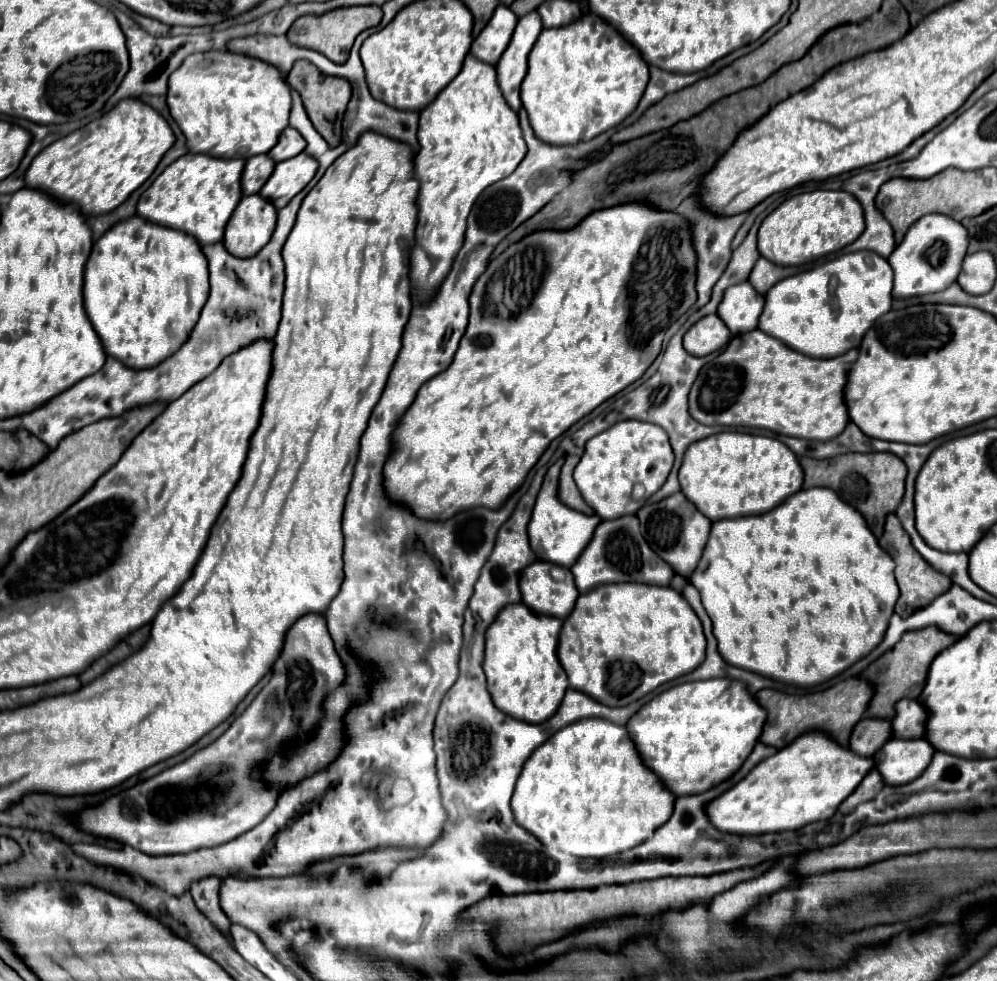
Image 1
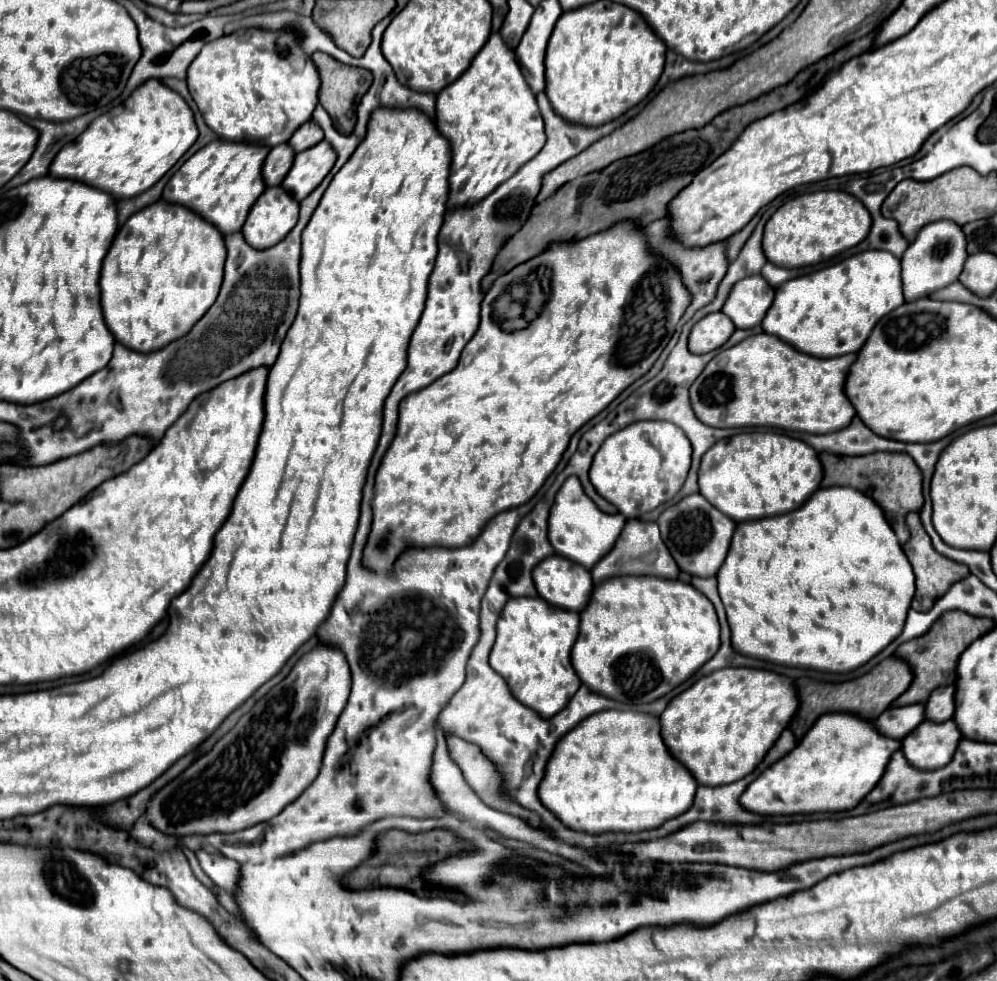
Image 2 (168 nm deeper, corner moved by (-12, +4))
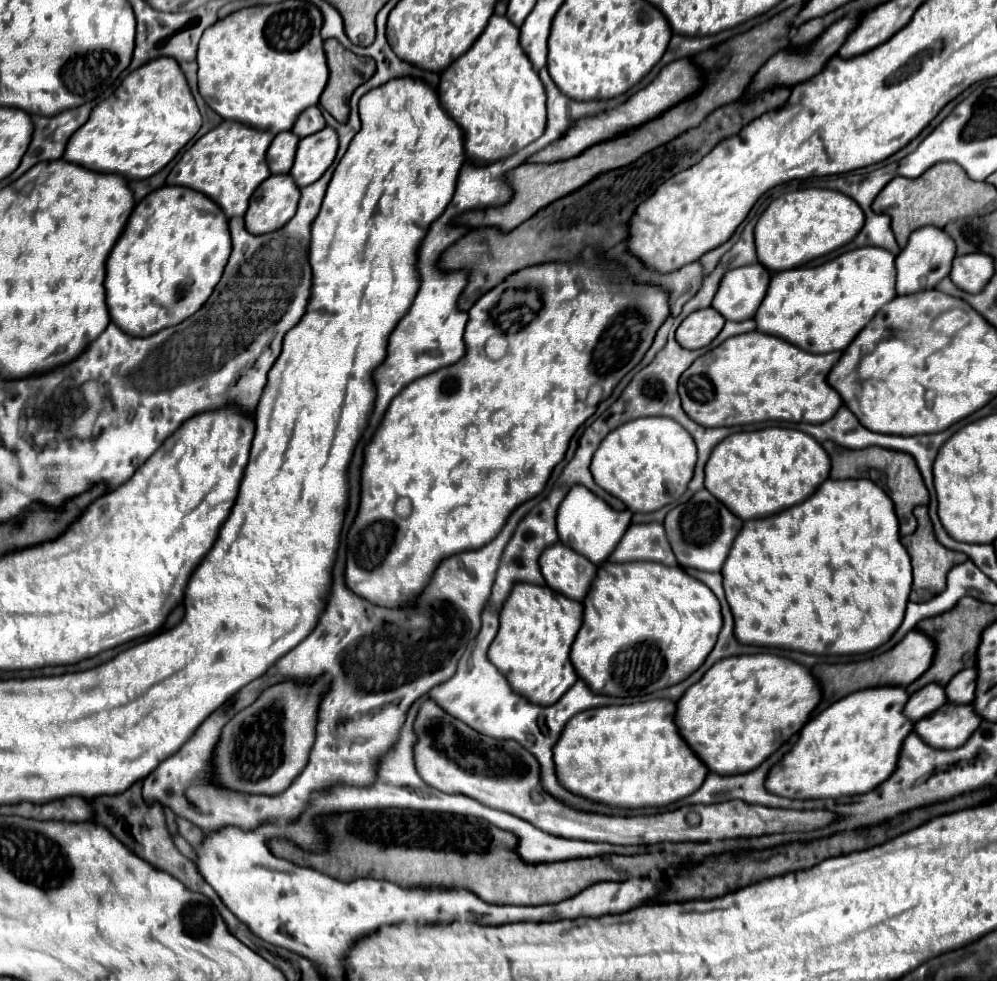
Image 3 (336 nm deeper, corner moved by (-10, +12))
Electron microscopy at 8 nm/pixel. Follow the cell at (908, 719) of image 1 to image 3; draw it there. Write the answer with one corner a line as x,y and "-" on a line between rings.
976,670
958,672
946,686
946,700
952,704
970,704
976,690

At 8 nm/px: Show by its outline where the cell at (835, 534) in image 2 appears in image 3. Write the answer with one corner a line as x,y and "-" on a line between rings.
826,480
818,486
818,490
804,500
798,506
792,506
784,512
766,516
766,518
756,518
756,520
746,520
742,530
738,532
732,550
724,562
722,568
724,576
724,590
726,590
726,600
732,608
734,614
734,634
742,644
758,644
758,646
782,646
788,650
798,650
806,654
834,654
834,656
844,656
844,654
866,654
882,646
892,638
892,634
900,628
910,596
910,586
912,586
912,566
910,566
910,556
906,548
900,542
898,534
898,518
894,514
894,504
892,500
870,480

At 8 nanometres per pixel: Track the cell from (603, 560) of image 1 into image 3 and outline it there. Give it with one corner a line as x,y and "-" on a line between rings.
660,522
646,524
630,524
628,532
622,536
620,544
608,558
610,562
634,562
648,560
660,562
664,566
676,566
676,558
664,534

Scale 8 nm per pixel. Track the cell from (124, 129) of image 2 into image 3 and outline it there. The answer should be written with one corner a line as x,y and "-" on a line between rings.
152,60
152,64
144,64
144,68
128,74
110,98
94,106
88,122
70,136
62,158
94,172
120,174
128,180
142,180
160,172
194,138
200,126
202,116
176,60

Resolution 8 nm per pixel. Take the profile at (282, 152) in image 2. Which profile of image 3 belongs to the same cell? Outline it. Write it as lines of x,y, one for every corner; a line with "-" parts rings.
280,132
268,152
266,152
266,160
268,160
268,168
272,174
288,174
294,162
294,154
296,154
296,146
298,146
298,136
294,132

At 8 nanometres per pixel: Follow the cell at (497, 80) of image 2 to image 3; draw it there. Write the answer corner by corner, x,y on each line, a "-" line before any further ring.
492,16
476,44
440,74
440,104
464,130
464,152
472,166
504,160
544,134
544,86
520,48
518,36
520,30
506,16

